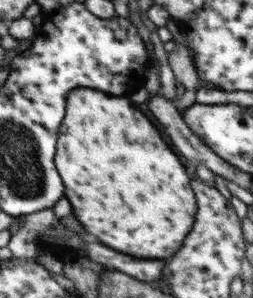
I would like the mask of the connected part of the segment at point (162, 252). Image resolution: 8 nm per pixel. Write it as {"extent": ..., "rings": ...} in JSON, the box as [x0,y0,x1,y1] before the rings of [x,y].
{"extent":[58,88,197,258],"rings":[[[75,88],[66,104],[70,108],[65,109],[66,128],[62,128],[62,144],[58,144],[58,172],[66,180],[66,198],[76,218],[90,234],[118,252],[138,258],[172,258],[194,224],[197,200],[186,168],[162,140],[158,126],[134,108],[129,97],[106,96],[93,88]]]}

